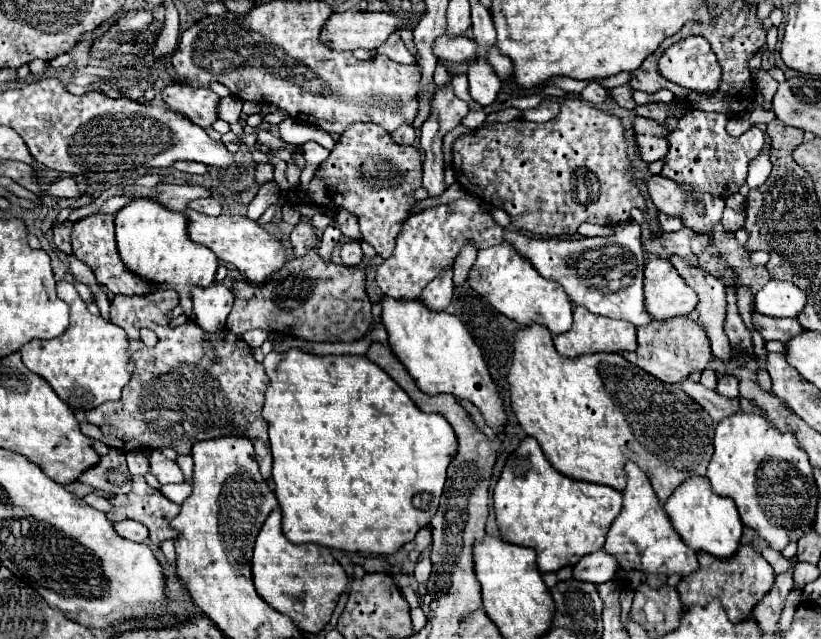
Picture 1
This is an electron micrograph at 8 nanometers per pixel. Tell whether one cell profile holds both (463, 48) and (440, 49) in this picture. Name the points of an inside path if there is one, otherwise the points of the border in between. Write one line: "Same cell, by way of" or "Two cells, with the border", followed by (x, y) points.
Same cell, by way of (451, 47)

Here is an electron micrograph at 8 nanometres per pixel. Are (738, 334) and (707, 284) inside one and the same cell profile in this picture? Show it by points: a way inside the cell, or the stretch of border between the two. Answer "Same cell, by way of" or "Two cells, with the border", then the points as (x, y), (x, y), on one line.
Two cells, with the border (727, 287), (727, 315), (724, 323), (724, 331), (726, 332), (728, 339), (730, 340), (731, 348)

